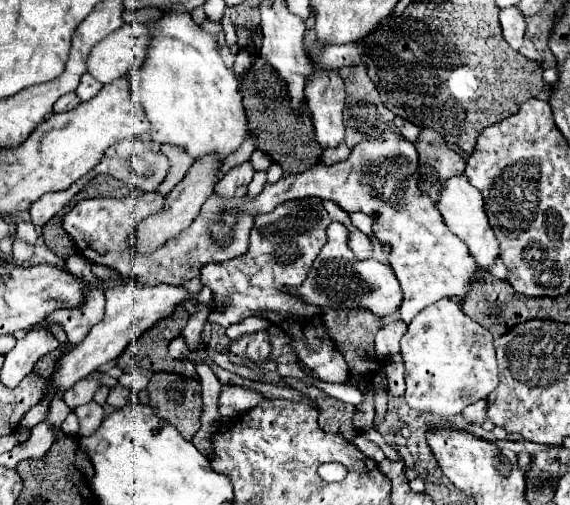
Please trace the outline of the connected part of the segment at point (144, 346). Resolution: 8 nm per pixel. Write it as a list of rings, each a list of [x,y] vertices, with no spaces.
[[[176,307],[174,315],[166,317],[166,319],[160,319],[154,327],[150,327],[148,331],[144,331],[134,343],[130,343],[122,353],[120,357],[116,359],[118,361],[118,367],[122,371],[130,371],[130,369],[146,369],[146,371],[174,371],[174,373],[182,373],[182,375],[190,375],[196,379],[196,369],[192,363],[184,363],[184,361],[178,361],[178,359],[172,359],[168,355],[168,343],[178,337],[182,333],[182,329],[186,327],[186,321],[188,321],[188,311],[184,307]]]

